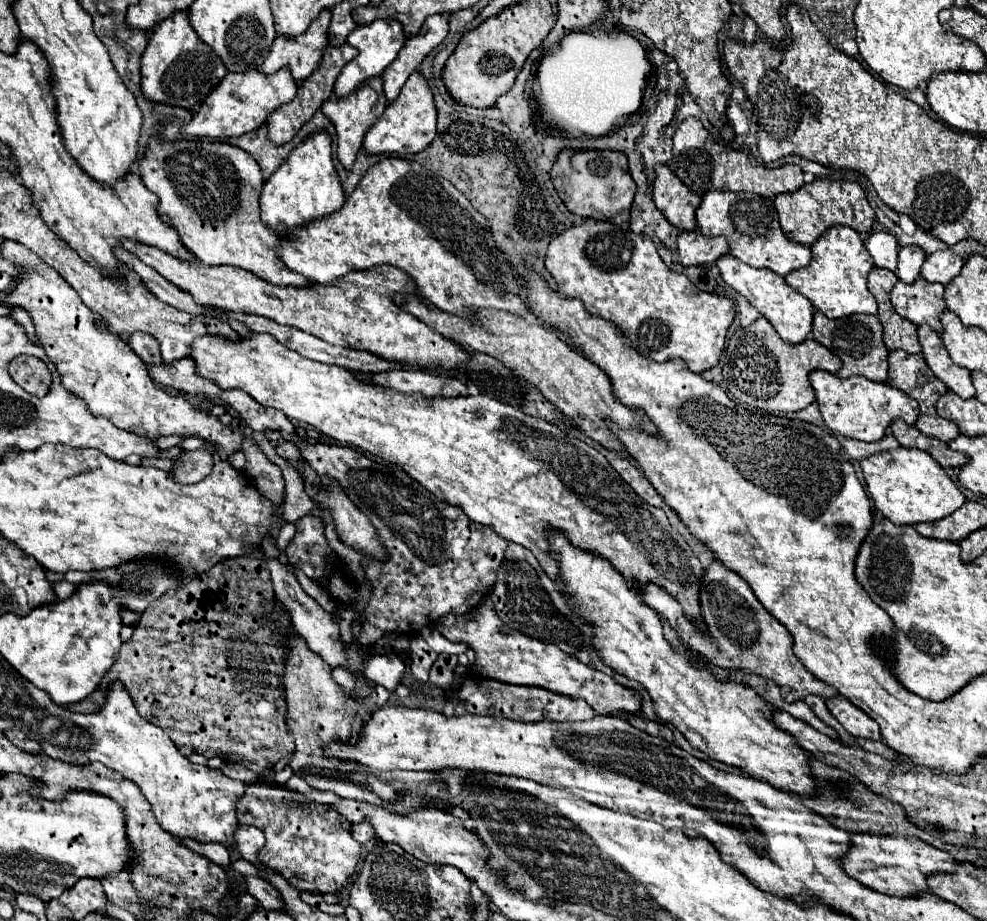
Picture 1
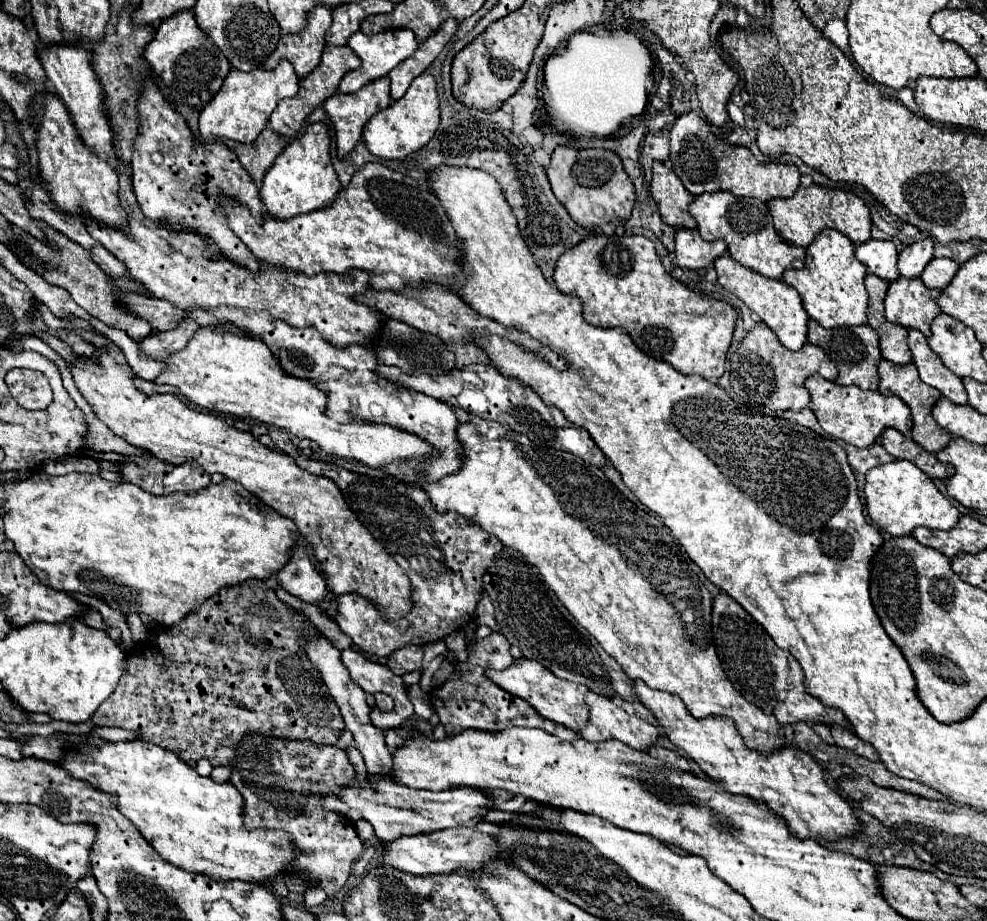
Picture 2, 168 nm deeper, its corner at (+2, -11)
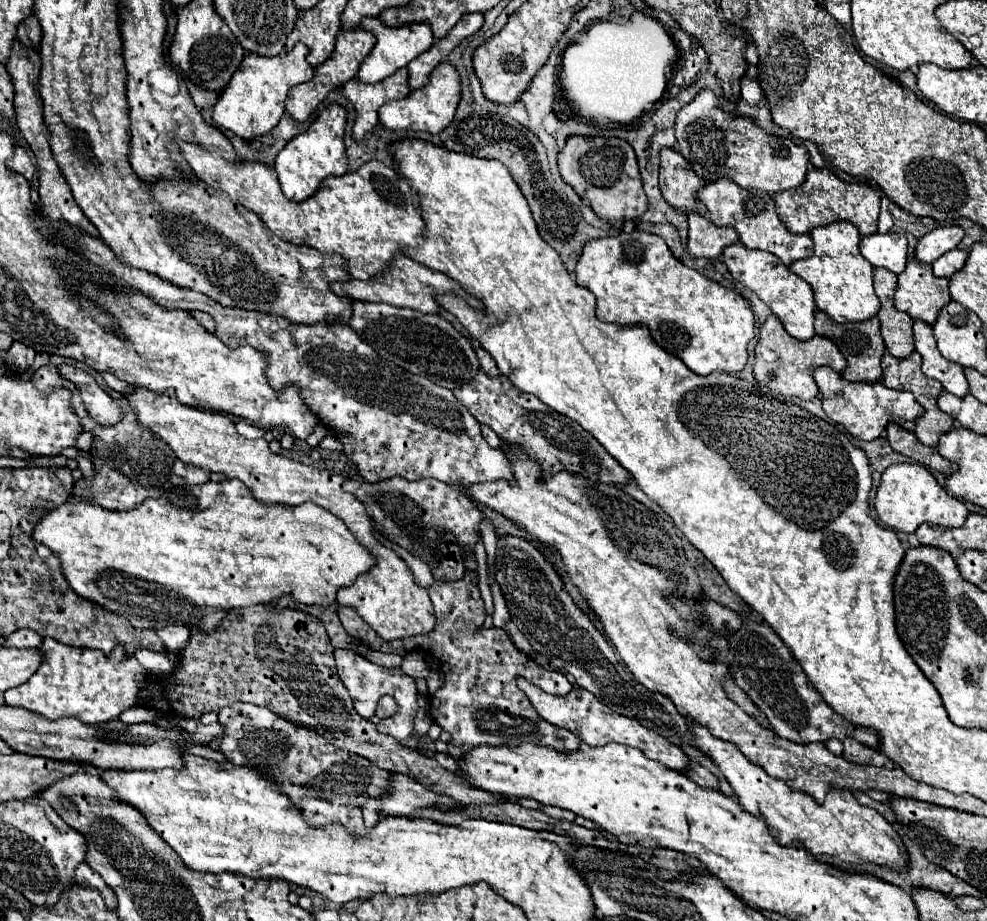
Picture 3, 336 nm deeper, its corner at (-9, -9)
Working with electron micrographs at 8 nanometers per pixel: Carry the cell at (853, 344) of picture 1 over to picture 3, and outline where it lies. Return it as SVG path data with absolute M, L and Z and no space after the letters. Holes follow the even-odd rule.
M817 310L815 312L815 334L833 340L837 344L837 348L841 350L841 354L845 356L845 360L847 360L847 368L843 372L845 380L851 380L851 382L881 380L881 364L879 362L881 362L881 356L885 354L885 344L883 344L881 332L879 332L877 318L869 318L865 322L855 322L855 324L837 324L827 314Z

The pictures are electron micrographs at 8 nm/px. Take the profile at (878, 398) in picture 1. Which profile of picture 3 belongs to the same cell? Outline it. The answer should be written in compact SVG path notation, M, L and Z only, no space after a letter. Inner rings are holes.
M817 368L813 372L815 382L819 386L819 394L823 400L823 410L829 418L833 418L837 424L845 426L855 438L859 440L875 440L883 434L885 426L889 422L895 422L907 430L915 428L917 418L923 414L921 404L913 398L911 392L891 390L883 386L881 382L865 384L865 382L849 382L841 374L833 372L831 368Z

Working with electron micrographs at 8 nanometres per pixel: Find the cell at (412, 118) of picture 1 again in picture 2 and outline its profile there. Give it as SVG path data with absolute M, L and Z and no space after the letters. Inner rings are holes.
M428 72L416 76L412 80L408 92L392 102L388 108L380 110L376 116L368 120L364 126L364 144L370 154L384 158L384 160L404 160L406 156L418 152L432 140L436 128L440 124L440 110L438 110L438 94L436 94L436 80Z

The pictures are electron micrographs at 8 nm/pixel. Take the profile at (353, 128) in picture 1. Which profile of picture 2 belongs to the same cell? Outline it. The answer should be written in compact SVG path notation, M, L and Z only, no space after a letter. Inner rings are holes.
M384 76L384 80L376 80L376 84L368 84L368 88L362 88L360 92L354 92L350 96L334 94L324 102L324 110L334 124L336 142L338 142L338 158L344 158L346 154L354 150L354 146L362 138L362 128L366 126L366 122L374 114L378 114L378 110L384 110L386 106L390 106L390 78L388 76Z

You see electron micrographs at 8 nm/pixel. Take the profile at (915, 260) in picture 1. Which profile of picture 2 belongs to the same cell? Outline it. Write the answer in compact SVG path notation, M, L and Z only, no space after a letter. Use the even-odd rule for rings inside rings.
M924 238L906 246L898 256L898 272L904 278L918 278L932 260L932 240Z

